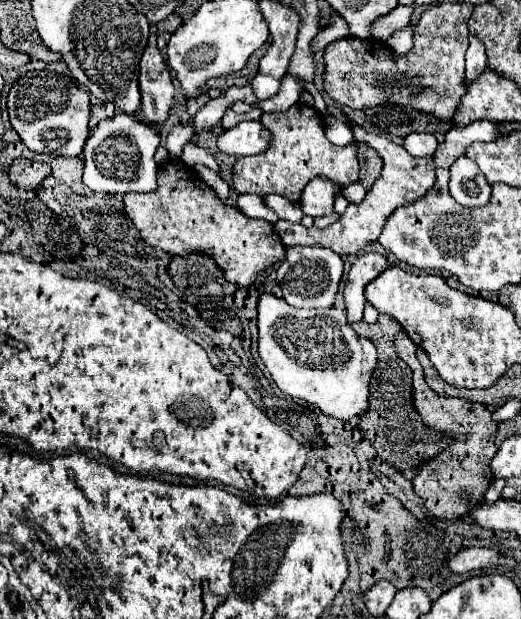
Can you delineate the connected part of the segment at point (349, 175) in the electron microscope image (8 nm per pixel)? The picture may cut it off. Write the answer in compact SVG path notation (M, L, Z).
M296 102L286 112L262 114L260 120L272 132L272 146L262 154L242 156L236 160L234 188L238 194L266 192L266 194L284 196L291 202L298 202L304 186L316 176L328 176L340 186L346 186L358 180L356 144L350 144L344 148L334 146L324 136L324 120L318 110L308 108L302 102Z

